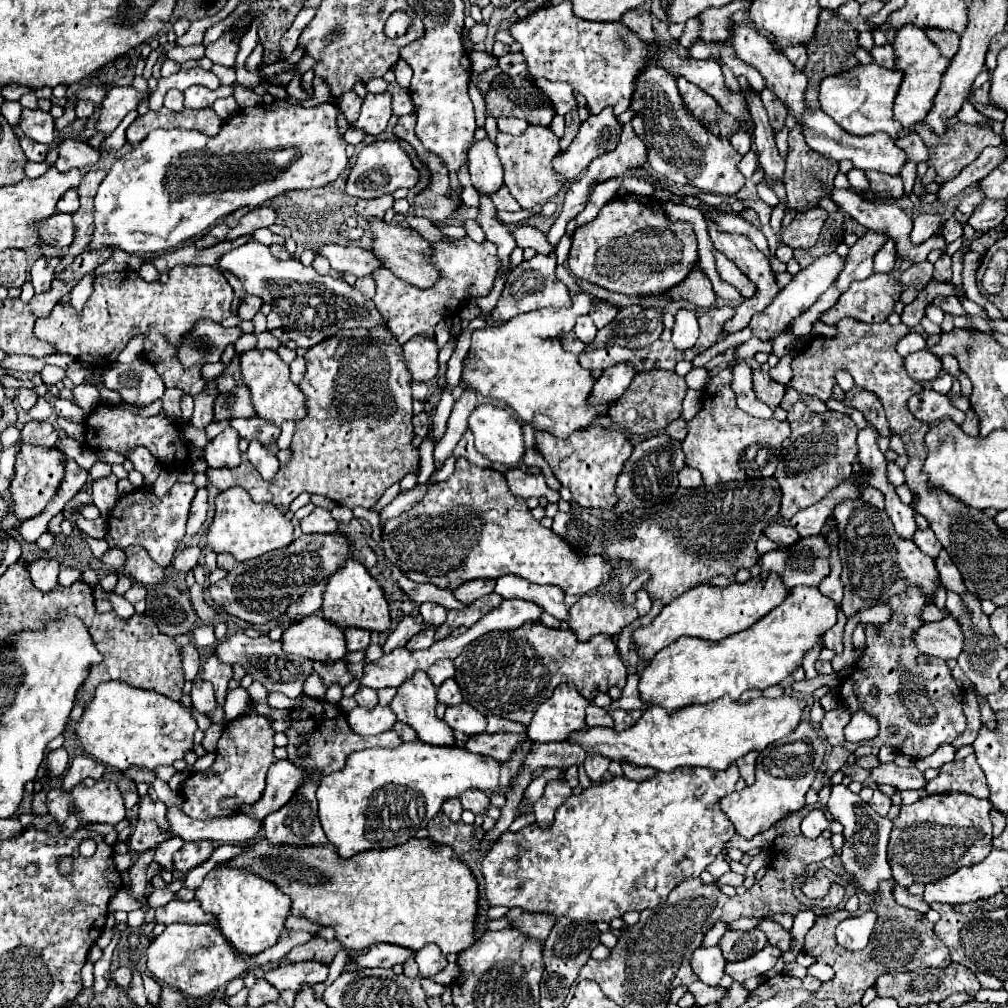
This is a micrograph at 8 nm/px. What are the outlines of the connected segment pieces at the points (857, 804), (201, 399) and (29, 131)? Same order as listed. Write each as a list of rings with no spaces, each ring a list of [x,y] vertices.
[[[837,784],[831,788],[831,796],[827,802],[827,810],[833,814],[835,820],[843,824],[843,848],[841,848],[841,862],[845,872],[855,880],[857,888],[865,890],[869,898],[877,900],[877,886],[885,880],[891,880],[891,868],[887,862],[887,842],[891,834],[891,818],[879,816],[867,802],[859,798],[859,794],[853,794],[847,786]]]
[[[199,392],[195,396],[195,412],[191,416],[191,426],[199,428],[199,430],[205,430],[205,426],[211,424],[215,396],[217,394],[213,394],[213,392]]]
[[[23,110],[19,126],[21,126],[23,134],[33,138],[35,142],[51,144],[55,140],[55,120],[53,120],[53,116],[49,112]]]

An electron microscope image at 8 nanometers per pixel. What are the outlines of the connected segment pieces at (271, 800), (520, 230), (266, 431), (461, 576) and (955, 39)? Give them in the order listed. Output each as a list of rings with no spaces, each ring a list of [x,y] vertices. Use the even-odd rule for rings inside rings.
[[[277,760],[267,772],[267,786],[263,790],[263,796],[255,802],[255,806],[241,806],[241,810],[235,810],[235,814],[249,814],[251,818],[263,820],[267,814],[279,810],[293,792],[303,782],[303,768],[297,768],[289,760]]]
[[[523,224],[523,226],[517,226],[517,228],[511,228],[511,234],[517,242],[517,246],[521,248],[535,248],[539,254],[549,254],[553,250],[553,246],[545,240],[545,234],[529,224]]]
[[[235,418],[231,420],[231,426],[239,432],[241,438],[245,440],[257,440],[261,442],[263,446],[271,446],[277,442],[279,438],[279,428],[273,426],[271,422],[265,422],[263,418]]]
[[[459,458],[455,472],[445,482],[429,486],[425,498],[411,510],[385,522],[381,532],[385,556],[411,580],[433,582],[441,588],[453,590],[455,586],[473,578],[499,578],[503,574],[517,574],[533,584],[553,584],[565,594],[583,596],[603,584],[605,574],[611,574],[609,562],[603,556],[579,556],[575,550],[555,536],[549,528],[535,520],[523,498],[515,498],[501,472],[493,468],[479,468]]]
[[[927,30],[927,38],[941,50],[945,58],[953,58],[959,48],[959,34],[955,32],[941,32],[941,30]]]

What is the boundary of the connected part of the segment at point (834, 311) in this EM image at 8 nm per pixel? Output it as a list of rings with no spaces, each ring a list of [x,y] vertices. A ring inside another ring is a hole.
[[[871,274],[861,282],[853,282],[839,302],[825,310],[819,320],[823,324],[837,324],[849,316],[861,322],[883,322],[893,312],[903,286],[891,274]]]

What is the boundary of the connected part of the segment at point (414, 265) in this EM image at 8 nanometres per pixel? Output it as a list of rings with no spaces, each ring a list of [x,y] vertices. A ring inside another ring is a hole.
[[[363,218],[373,234],[373,254],[385,268],[389,268],[397,278],[419,286],[419,288],[429,288],[437,278],[439,272],[429,264],[429,252],[431,252],[431,242],[423,240],[423,236],[413,230],[413,228],[401,228],[401,226],[391,226],[383,218]]]

